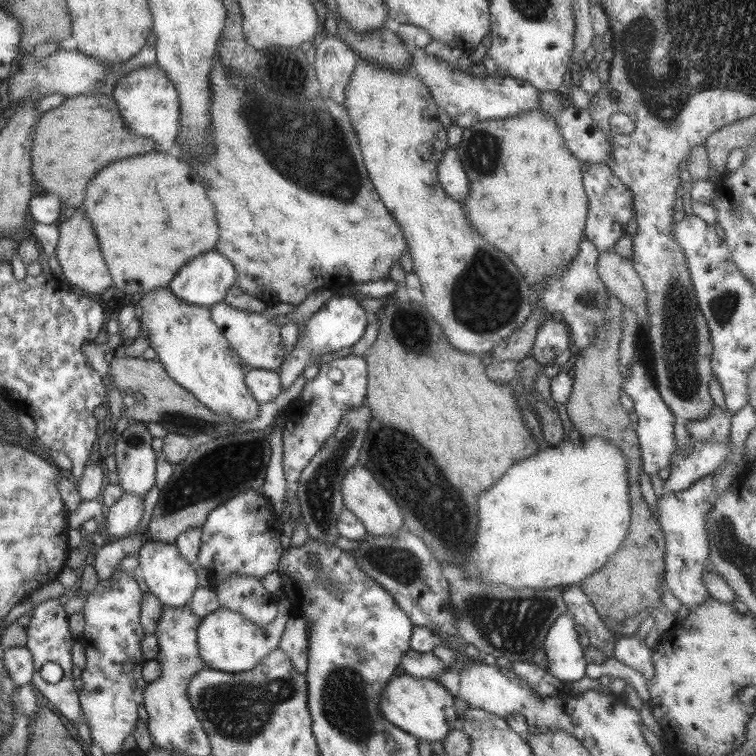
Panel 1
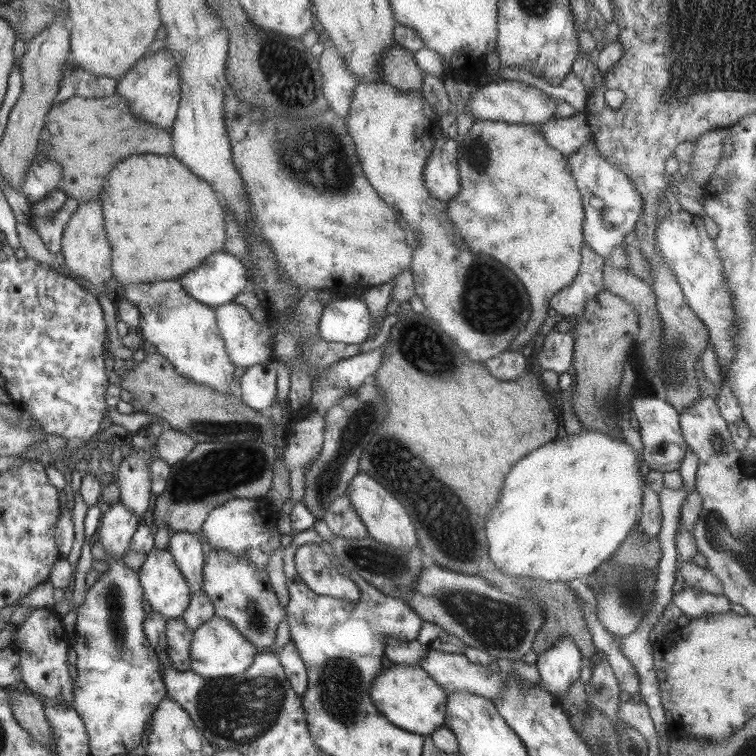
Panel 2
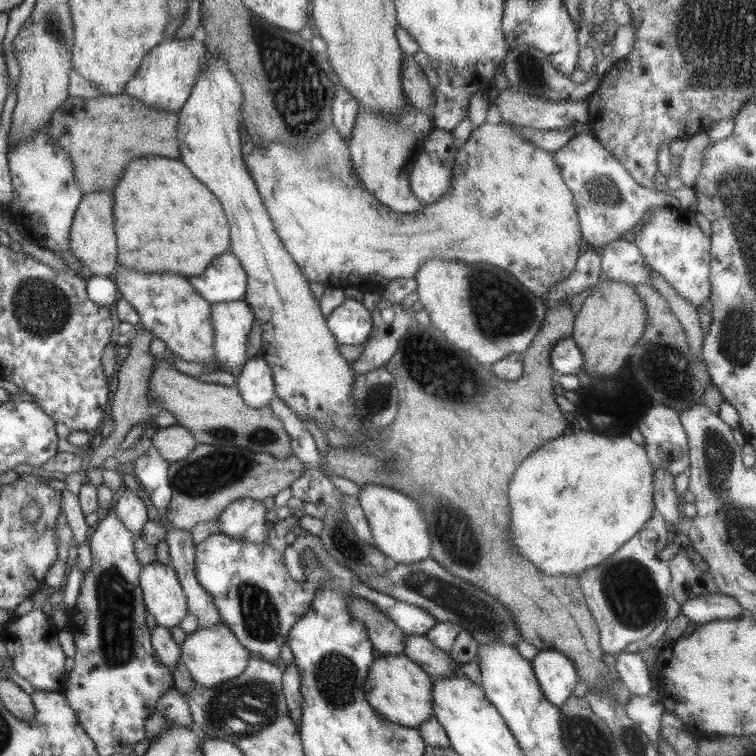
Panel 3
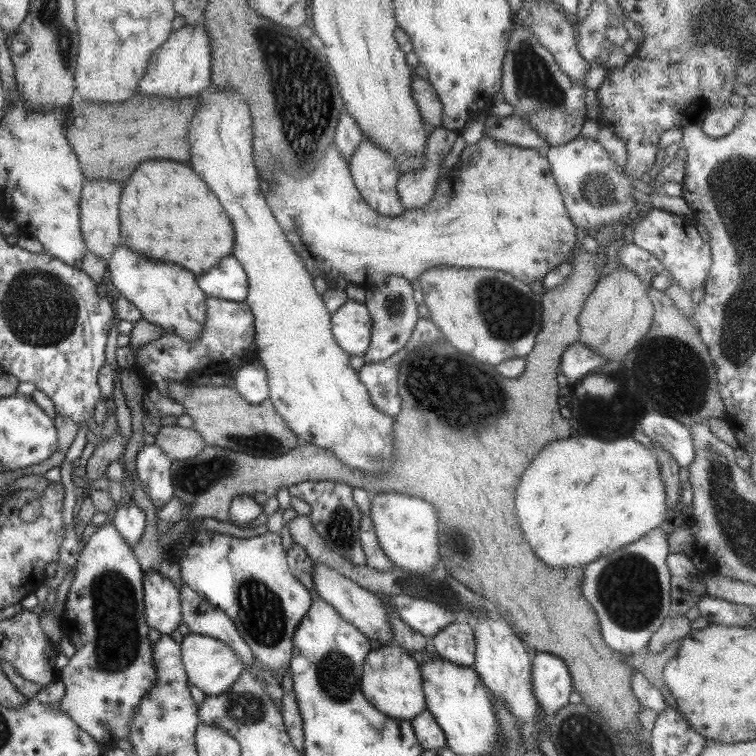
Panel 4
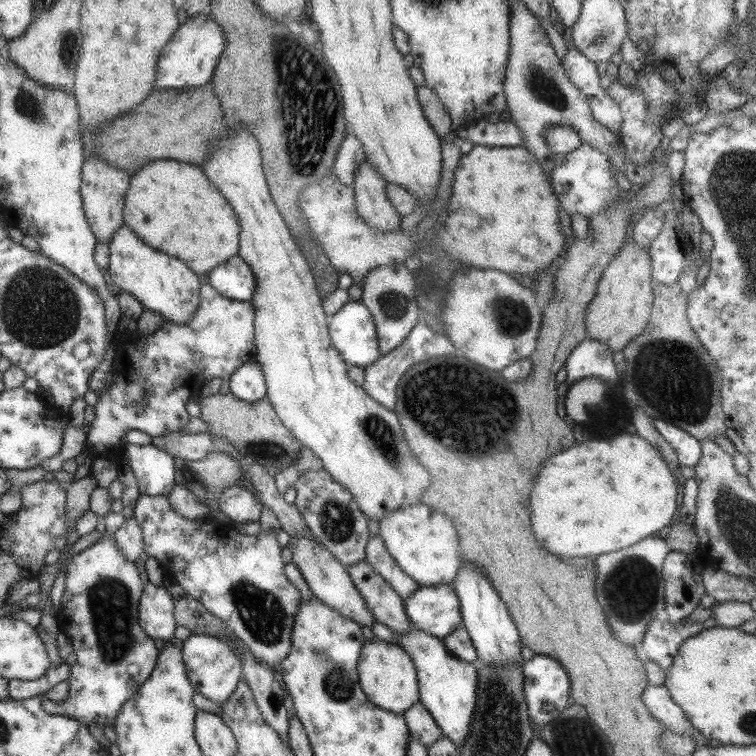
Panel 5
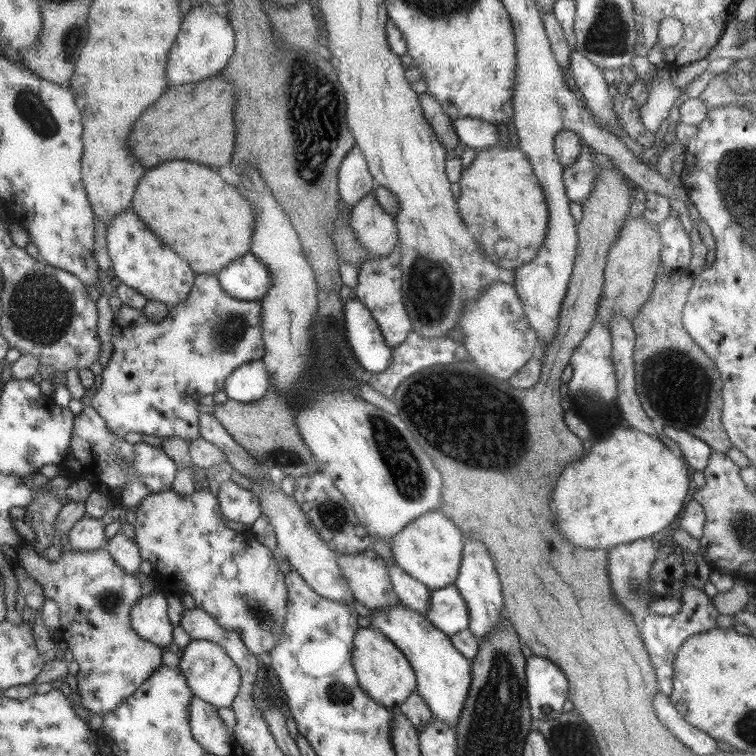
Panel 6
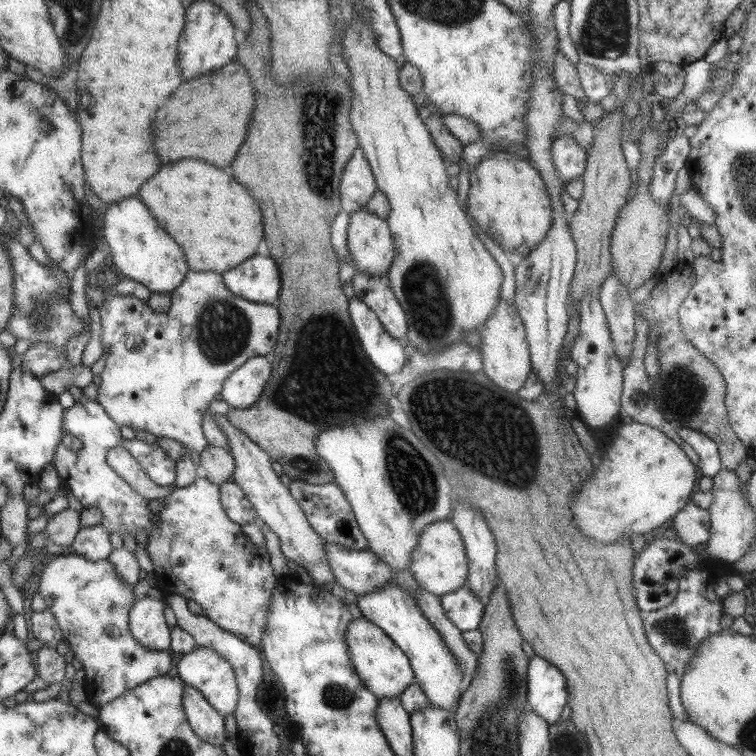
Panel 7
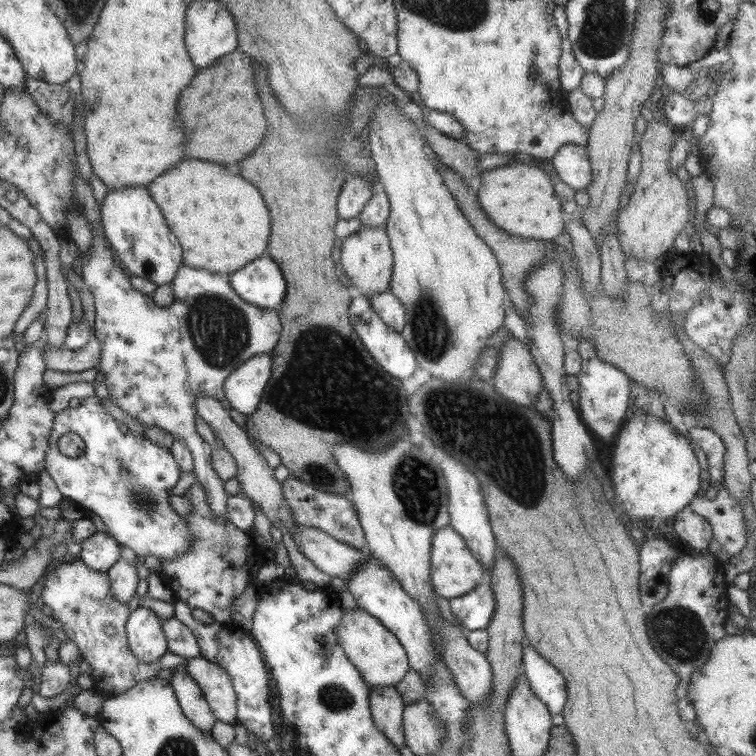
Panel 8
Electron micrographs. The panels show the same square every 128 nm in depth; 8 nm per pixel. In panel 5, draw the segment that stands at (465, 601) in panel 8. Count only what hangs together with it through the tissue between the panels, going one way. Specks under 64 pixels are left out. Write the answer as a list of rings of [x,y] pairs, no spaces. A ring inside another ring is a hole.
[[[445,584],[419,587],[403,600],[405,615],[411,625],[439,639],[461,627],[458,598]]]

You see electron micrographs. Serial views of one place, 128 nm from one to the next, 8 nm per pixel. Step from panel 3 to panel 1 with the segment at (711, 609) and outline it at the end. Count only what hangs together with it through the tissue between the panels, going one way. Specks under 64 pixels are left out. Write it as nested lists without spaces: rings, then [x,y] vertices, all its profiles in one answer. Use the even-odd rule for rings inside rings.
[[[718,472],[708,474],[698,481],[689,485],[689,488],[681,489],[677,492],[665,491],[656,500],[656,516],[658,524],[664,534],[664,578],[665,588],[685,606],[688,610],[693,606],[699,606],[708,596],[701,575],[705,572],[704,563],[708,561],[709,545],[707,544],[707,531],[705,530],[705,515],[711,510],[713,503],[716,502],[723,493],[727,492],[732,486],[732,476],[727,473]]]

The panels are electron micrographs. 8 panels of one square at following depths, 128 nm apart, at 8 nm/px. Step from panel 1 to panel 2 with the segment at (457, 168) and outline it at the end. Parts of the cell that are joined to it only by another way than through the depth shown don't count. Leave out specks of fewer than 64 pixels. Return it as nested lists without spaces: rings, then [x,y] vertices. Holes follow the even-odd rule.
[[[437,138],[424,166],[422,179],[427,192],[440,202],[447,203],[459,193],[460,176],[457,170],[457,140]]]

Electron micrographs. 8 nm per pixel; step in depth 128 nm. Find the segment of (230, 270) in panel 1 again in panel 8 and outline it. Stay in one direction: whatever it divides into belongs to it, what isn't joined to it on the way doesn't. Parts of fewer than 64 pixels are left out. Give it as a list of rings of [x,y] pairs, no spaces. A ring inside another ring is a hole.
[[[271,256],[254,258],[227,277],[235,294],[257,308],[277,310],[286,289],[280,268]]]

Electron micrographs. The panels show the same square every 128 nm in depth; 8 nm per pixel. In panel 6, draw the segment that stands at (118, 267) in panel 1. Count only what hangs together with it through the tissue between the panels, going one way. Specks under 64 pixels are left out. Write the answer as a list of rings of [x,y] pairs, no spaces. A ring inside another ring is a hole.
[[[171,160],[147,170],[131,198],[131,211],[177,256],[185,258],[195,275],[213,275],[249,250],[252,210],[209,166]]]

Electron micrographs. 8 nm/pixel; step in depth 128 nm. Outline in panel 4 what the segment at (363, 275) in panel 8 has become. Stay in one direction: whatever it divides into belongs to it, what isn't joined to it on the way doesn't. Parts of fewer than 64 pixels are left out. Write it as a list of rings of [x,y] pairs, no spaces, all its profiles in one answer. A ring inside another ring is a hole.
[[[363,136],[348,160],[348,167],[359,196],[365,200],[365,204],[369,208],[388,217],[402,214],[404,208],[401,206],[401,200],[397,196],[396,189],[400,170],[394,158],[387,151]]]

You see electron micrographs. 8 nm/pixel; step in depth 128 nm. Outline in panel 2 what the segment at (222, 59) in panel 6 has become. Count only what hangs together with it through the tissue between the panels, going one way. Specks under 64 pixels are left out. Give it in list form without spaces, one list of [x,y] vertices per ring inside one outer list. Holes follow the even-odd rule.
[[[164,48],[155,54],[144,55],[131,65],[131,68],[116,81],[116,94],[129,103],[129,111],[135,118],[155,125],[163,131],[172,131],[176,110],[181,100],[181,90],[177,66]]]

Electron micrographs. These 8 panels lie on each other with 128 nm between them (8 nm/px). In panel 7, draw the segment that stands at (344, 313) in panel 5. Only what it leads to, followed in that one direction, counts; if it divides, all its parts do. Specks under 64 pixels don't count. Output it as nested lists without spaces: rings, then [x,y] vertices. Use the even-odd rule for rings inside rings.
[[[357,297],[348,300],[348,315],[366,359],[383,374],[398,373],[406,361],[404,341],[389,336],[375,313]]]

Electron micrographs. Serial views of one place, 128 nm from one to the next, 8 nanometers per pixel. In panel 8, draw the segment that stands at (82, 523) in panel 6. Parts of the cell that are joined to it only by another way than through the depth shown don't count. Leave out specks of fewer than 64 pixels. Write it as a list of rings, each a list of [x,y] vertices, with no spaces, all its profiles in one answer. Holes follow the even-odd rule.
[[[95,532],[81,542],[79,561],[95,572],[107,572],[119,560],[120,546],[105,532]]]

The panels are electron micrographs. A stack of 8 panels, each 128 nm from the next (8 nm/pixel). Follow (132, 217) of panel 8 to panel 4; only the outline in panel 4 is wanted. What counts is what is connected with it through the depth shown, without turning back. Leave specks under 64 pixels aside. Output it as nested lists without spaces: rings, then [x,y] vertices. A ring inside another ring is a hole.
[[[124,244],[119,245],[106,263],[106,270],[109,271],[110,283],[119,292],[121,297],[125,297],[135,308],[140,311],[141,318],[158,326],[162,332],[173,333],[185,343],[197,341],[201,337],[206,321],[206,296],[197,286],[196,275],[184,268],[177,268],[173,264],[153,264],[144,256],[139,256]]]

